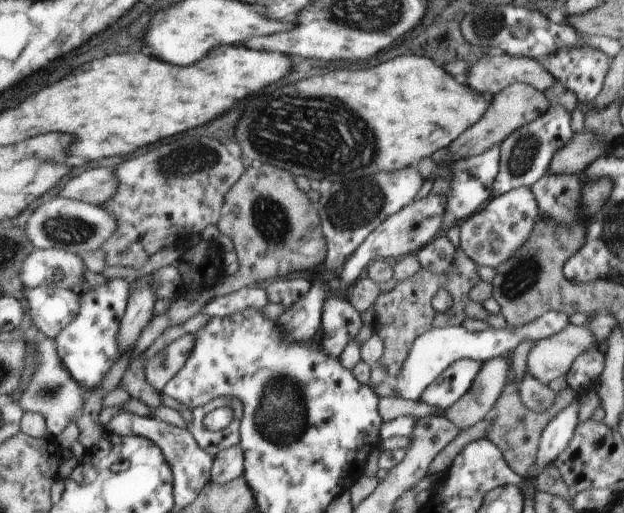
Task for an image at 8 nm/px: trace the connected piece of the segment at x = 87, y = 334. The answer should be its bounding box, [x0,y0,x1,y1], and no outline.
[55,278,131,390]

